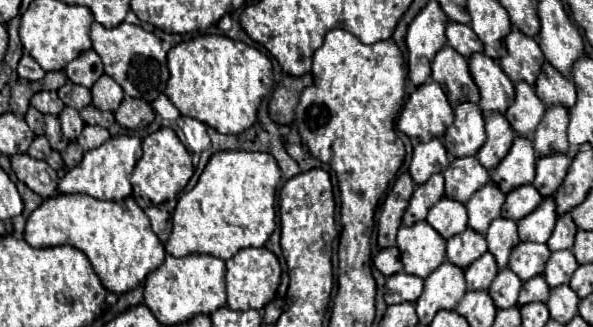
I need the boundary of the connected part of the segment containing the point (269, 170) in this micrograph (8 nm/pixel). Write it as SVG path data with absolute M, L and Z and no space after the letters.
M215 152L195 188L179 198L165 252L177 258L209 254L229 260L243 248L261 248L275 230L275 190L279 180L279 166L271 154Z

